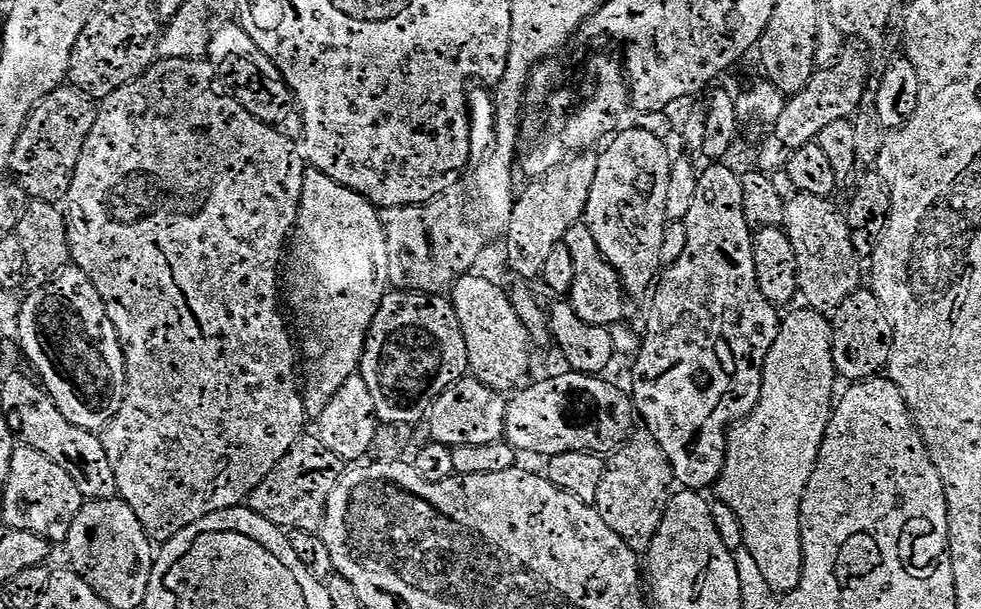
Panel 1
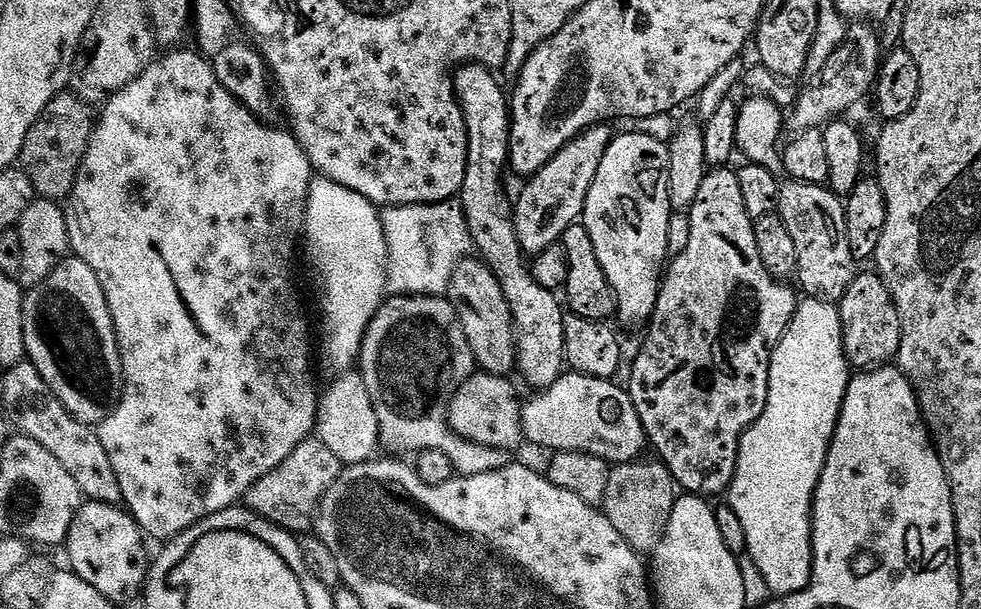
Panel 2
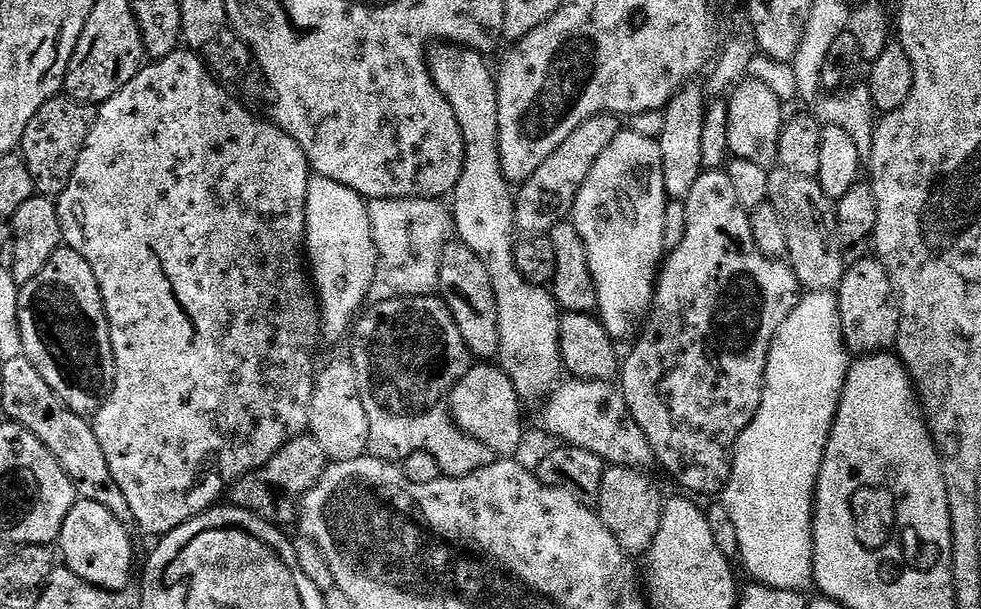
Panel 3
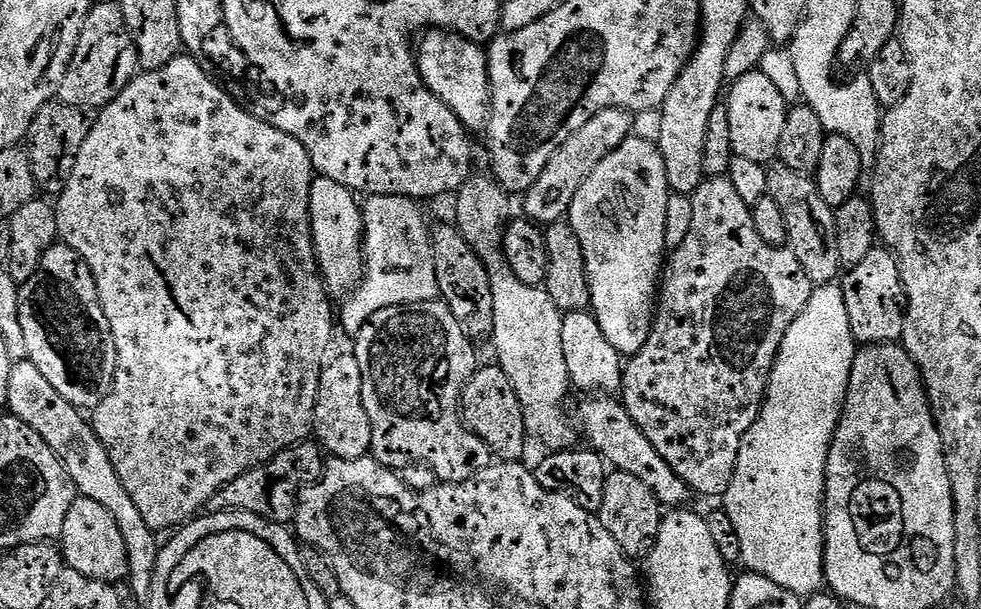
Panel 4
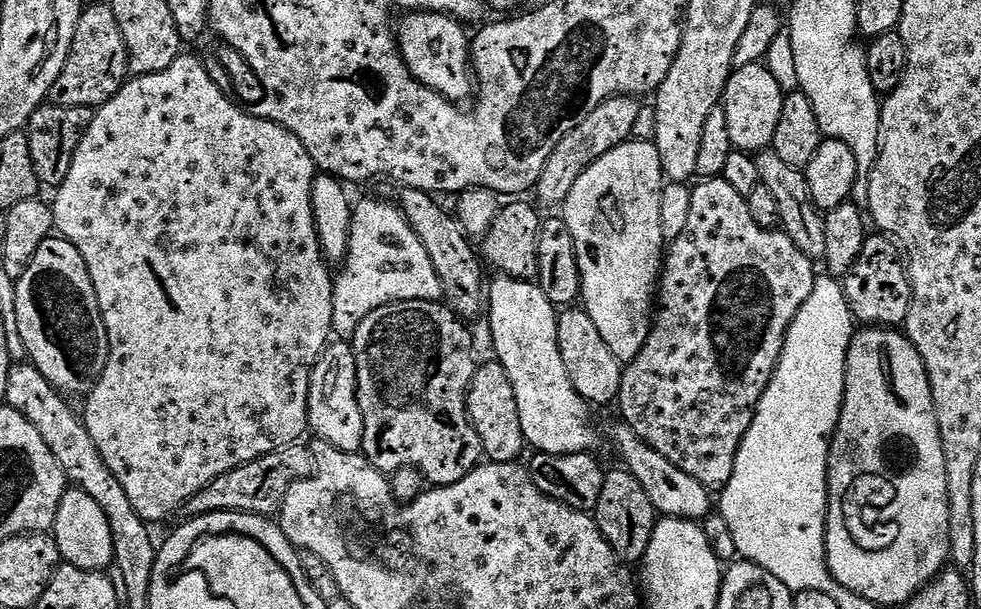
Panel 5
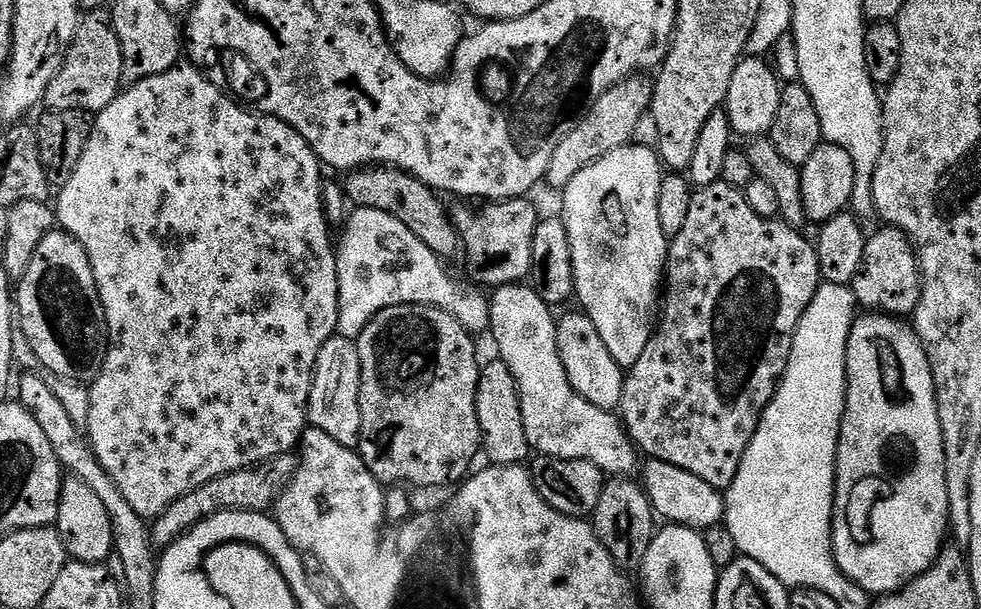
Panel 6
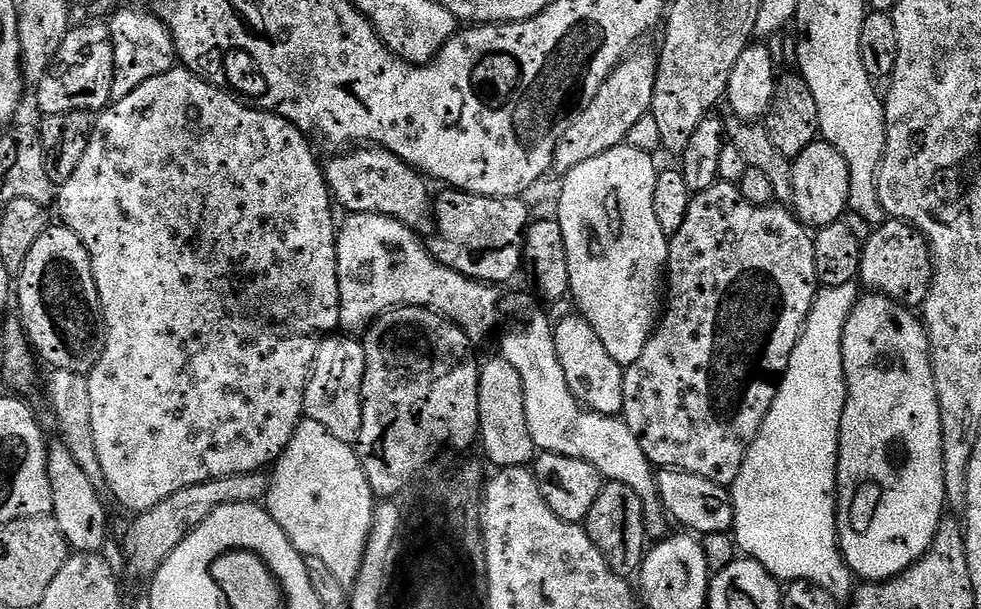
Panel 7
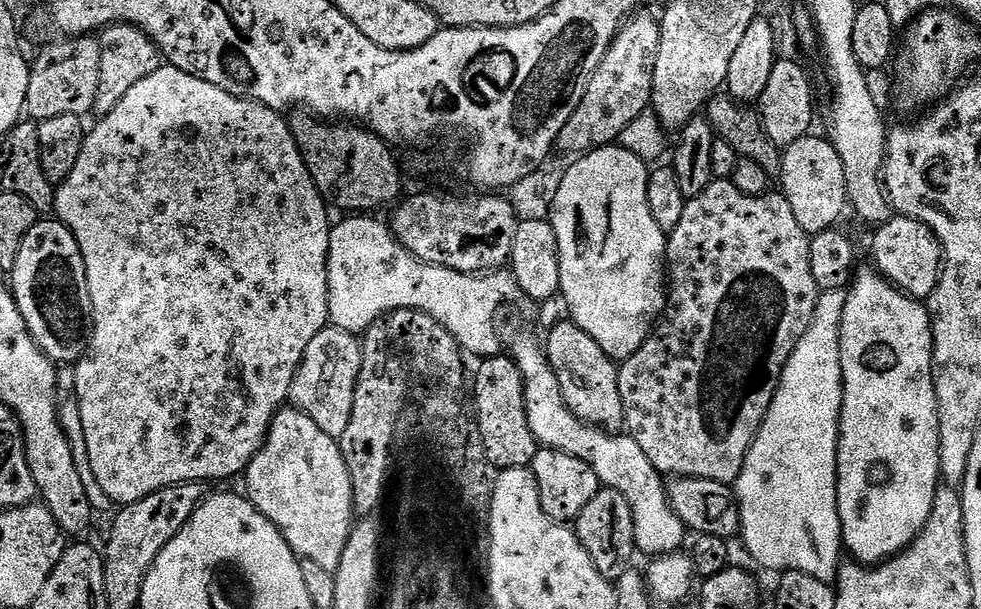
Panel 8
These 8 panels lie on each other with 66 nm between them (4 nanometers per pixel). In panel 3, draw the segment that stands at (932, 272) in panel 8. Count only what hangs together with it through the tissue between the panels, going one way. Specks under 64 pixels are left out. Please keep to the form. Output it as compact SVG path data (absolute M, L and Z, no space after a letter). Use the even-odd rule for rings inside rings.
M871 259L849 263L838 289L844 345L856 358L891 349L900 335L900 310L892 290L892 280L879 259Z

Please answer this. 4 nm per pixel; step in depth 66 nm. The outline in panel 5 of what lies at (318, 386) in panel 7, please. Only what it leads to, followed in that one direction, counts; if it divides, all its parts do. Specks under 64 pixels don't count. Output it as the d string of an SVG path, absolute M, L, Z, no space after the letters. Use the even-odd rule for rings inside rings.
M336 338L324 349L312 368L308 395L308 427L321 440L333 444L343 452L360 452L364 446L364 419L358 402L358 374L356 355L351 343Z

